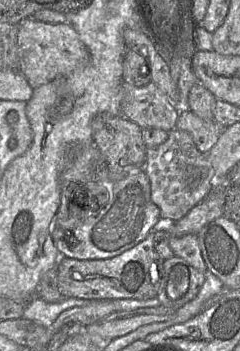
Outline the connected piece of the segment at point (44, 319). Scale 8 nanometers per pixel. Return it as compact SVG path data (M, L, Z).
M35 296L25 305L21 318L50 327L63 311L72 307L86 306L90 301L92 300L67 297L61 302L48 303Z

